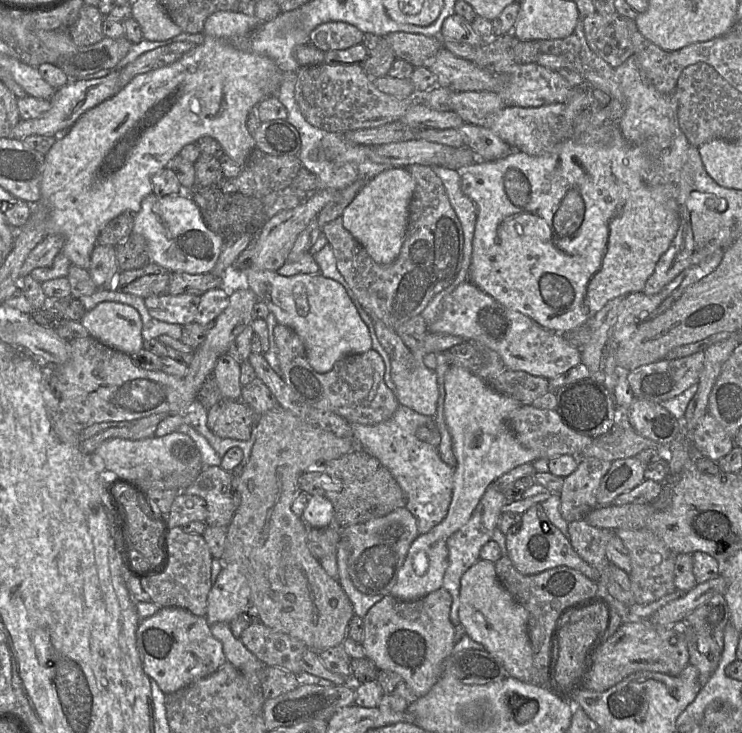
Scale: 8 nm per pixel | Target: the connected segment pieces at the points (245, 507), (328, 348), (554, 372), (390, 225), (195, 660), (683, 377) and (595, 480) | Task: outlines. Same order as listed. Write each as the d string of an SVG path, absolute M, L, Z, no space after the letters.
M277 406L276 408L257 417L256 440L252 447L250 457L242 470L234 475L234 482L237 483L238 491L240 493L240 505L236 509L230 524L226 528L225 550L221 560L224 565L235 567L245 576L250 587L250 604L257 609L259 621L261 623L274 630L286 633L303 641L307 645L308 649L313 649L317 652L342 644L348 635L348 623L355 613L349 597L339 584L338 580L329 576L321 566L319 560L317 560L309 551L307 546L307 533L309 527L303 521L301 516L296 515L292 511L291 507L292 502L300 492L298 488L298 477L302 472L325 462L335 460L352 451L355 447L357 447L356 445L355 439L353 438L339 437L332 432L313 427L283 407Z
M247 268L242 270L249 288L263 301L279 324L294 330L301 338L308 362L319 373L326 373L334 364L349 354L372 349L372 340L343 286L321 274L280 276L276 271Z
M470 281L461 283L446 296L437 318L427 328L429 333L477 341L495 351L509 369L547 380L566 373L582 361L580 348L570 344L561 334L548 331L528 316L505 307Z
M391 167L366 182L342 213L343 227L378 264L389 264L399 255L408 225L409 204L415 181L407 168Z
M179 607L161 608L154 615L140 622L136 643L144 673L152 678L165 694L176 692L189 684L214 673L227 659L222 643L213 636L205 616L196 616Z
M697 352L680 359L663 359L628 372L635 398L656 403L680 395L699 382L705 353Z
M594 457L581 459L577 469L564 478L560 512L566 521L584 520L598 507L597 492L611 464Z

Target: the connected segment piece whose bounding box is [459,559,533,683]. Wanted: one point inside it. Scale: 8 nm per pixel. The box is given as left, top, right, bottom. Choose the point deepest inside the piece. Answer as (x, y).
(490, 615)

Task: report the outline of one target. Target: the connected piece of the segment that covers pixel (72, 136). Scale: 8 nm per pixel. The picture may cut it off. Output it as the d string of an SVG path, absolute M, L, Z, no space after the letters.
M217 11L211 14L204 24L204 41L185 53L174 63L151 70L146 73L136 75L127 85L122 87L115 95L104 100L94 108L84 113L68 130L58 135L58 139L50 151L45 155L45 166L41 181L41 200L49 207L49 216L46 222L46 236L60 235L64 238L62 252L73 265L88 270L92 251L97 244L97 238L102 228L116 216L128 212L136 214L141 209L142 200L152 193L151 178L161 169L168 166L169 162L177 156L181 149L189 143L197 143L204 136L216 139L227 154L242 169L245 169L247 160L256 144L253 135L247 128L247 117L253 107L265 98L277 96L281 86L284 72L278 67L276 62L266 55L260 55L248 49L247 37L260 25L259 20L254 15L241 13L238 11Z

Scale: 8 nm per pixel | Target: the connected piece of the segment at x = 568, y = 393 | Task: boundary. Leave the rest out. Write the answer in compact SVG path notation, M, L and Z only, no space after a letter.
M603 369L598 377L588 377L561 387L557 396L557 412L563 421L574 431L596 438L607 434L619 420L619 408L614 394L604 385Z

